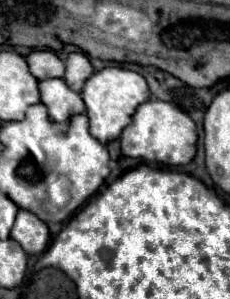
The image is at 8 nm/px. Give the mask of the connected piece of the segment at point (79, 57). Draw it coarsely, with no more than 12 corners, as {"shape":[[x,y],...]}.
{"shape":[[83,52],[69,54],[63,80],[81,92],[95,72]]}

